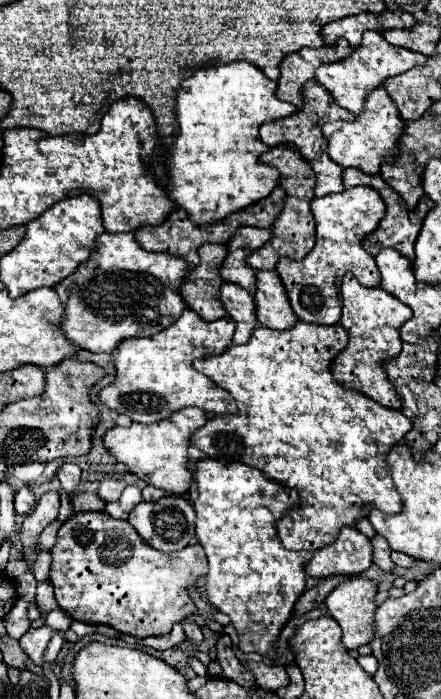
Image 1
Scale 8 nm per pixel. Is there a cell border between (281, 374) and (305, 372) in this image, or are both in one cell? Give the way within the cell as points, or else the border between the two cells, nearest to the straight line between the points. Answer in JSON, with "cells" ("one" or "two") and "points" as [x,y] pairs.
{"cells":"one","points":[[297,371]]}

